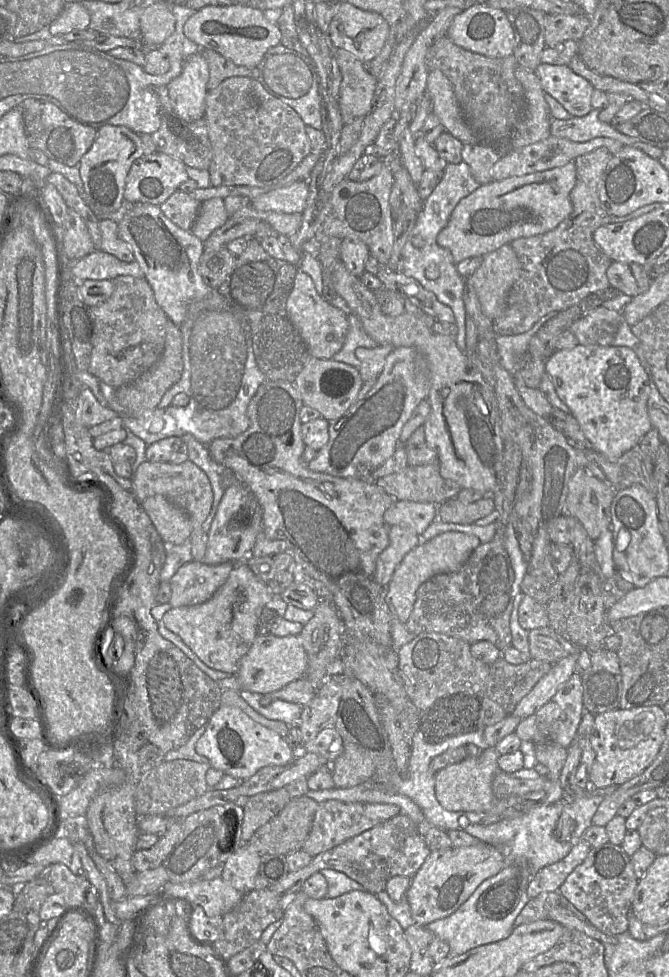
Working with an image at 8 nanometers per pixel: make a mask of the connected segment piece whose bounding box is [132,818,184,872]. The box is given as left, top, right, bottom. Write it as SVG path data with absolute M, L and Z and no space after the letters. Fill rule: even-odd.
M170 818L170 827L154 846L136 850L132 856L132 866L136 872L155 869L164 862L183 831L183 820Z

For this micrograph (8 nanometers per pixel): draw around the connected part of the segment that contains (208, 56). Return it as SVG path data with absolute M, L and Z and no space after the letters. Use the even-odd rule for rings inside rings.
M202 49L201 53L209 67L208 91L215 89L221 82L230 77L242 76L254 79L258 77L256 67L238 66L211 49Z

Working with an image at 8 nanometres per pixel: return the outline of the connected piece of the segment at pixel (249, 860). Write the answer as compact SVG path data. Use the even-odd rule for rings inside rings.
M244 843L224 863L221 878L243 894L254 890L261 855L248 843Z

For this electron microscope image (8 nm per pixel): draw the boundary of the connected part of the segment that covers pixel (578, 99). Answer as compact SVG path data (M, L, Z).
M541 63L534 73L543 92L553 97L573 117L581 117L591 111L594 87L568 65Z

